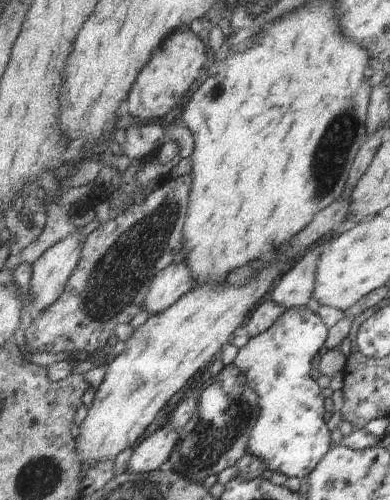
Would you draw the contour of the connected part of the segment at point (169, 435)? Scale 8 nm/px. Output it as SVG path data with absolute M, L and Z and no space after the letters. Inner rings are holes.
M170 426L147 434L134 448L126 470L138 474L161 470L170 460L179 440L180 432Z

